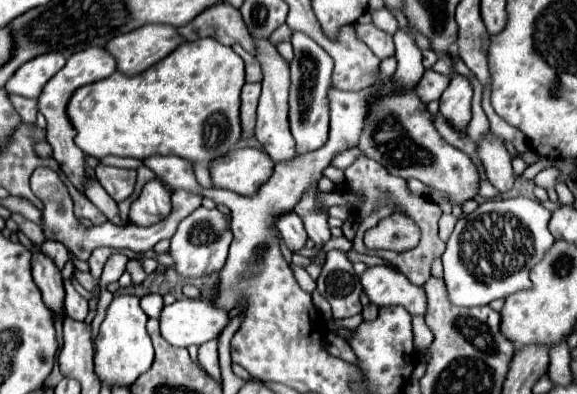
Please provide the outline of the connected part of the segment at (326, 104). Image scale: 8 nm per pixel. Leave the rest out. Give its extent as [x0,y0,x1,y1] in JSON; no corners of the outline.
[290,31,332,153]

